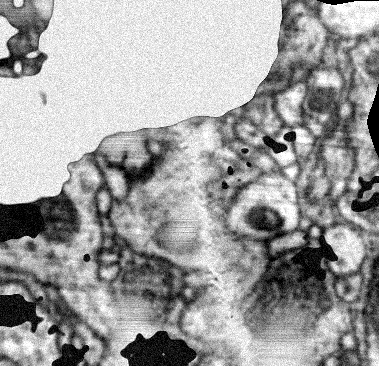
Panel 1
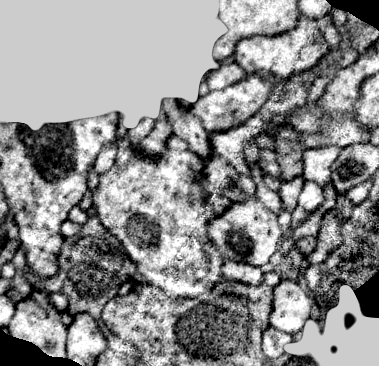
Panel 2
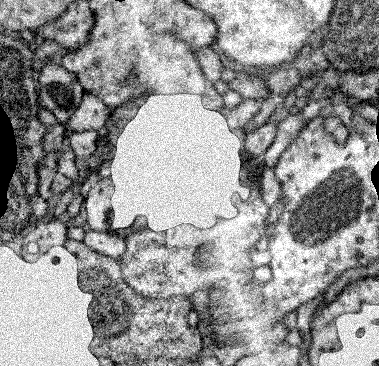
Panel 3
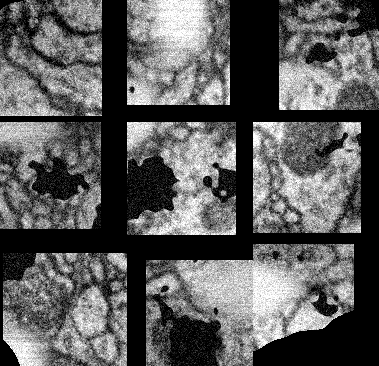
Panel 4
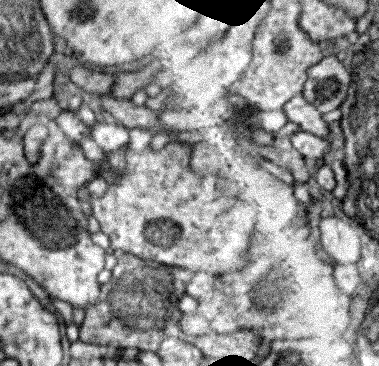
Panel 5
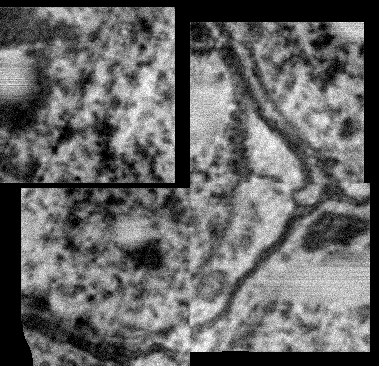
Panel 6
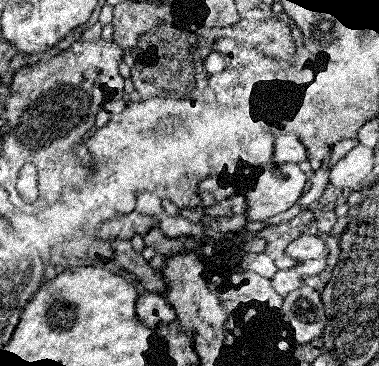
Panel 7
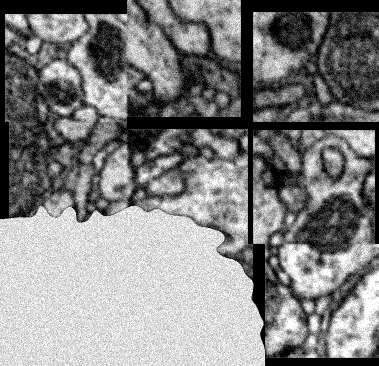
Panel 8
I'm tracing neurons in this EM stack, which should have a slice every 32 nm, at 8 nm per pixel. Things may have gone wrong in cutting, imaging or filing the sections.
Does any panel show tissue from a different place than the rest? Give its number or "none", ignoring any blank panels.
6

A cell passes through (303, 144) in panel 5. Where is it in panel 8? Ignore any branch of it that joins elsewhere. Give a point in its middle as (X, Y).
(78, 129)

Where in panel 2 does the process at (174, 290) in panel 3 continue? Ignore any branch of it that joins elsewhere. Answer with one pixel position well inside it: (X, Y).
(155, 206)

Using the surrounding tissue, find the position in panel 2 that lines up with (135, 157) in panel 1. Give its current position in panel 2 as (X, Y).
(152, 143)

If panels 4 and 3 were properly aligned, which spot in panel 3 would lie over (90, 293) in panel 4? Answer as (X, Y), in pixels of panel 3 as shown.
(53, 227)

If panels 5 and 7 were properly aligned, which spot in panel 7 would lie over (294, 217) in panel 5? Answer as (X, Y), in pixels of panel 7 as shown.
(307, 179)

